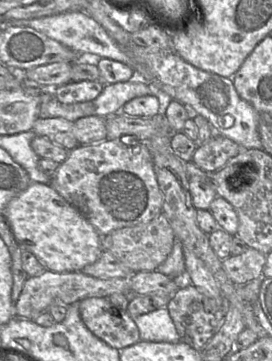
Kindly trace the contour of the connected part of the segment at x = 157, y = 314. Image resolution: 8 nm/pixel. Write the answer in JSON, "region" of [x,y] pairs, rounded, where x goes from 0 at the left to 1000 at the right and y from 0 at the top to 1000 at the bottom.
{"region":[[[610,850],[522,870],[489,884],[511,911],[515,942],[647,950],[662,945]]]}

